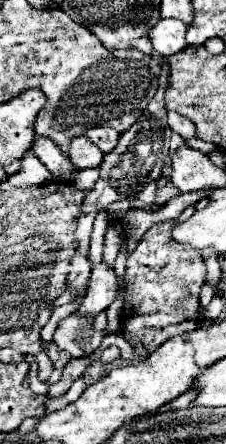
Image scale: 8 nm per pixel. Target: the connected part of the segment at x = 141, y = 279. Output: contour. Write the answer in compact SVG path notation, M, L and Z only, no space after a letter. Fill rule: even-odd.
M173 222L157 224L145 232L137 248L127 258L127 296L123 306L125 332L131 344L143 344L153 352L161 342L191 332L204 319L199 306L199 290L205 282L205 264L197 250L173 242Z

